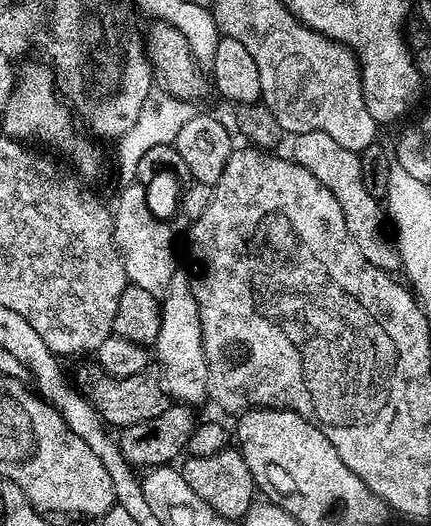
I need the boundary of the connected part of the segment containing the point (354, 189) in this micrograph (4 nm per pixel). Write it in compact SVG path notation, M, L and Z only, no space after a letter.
M304 132L293 135L289 153L298 165L308 168L332 196L340 203L340 212L344 212L344 224L348 224L348 236L352 236L352 244L356 244L364 260L376 264L376 268L387 272L394 272L401 267L402 261L398 255L397 245L388 233L387 223L384 221L384 206L381 201L368 196L368 188L364 188L364 180L360 176L360 160L353 150L336 144L328 132Z

